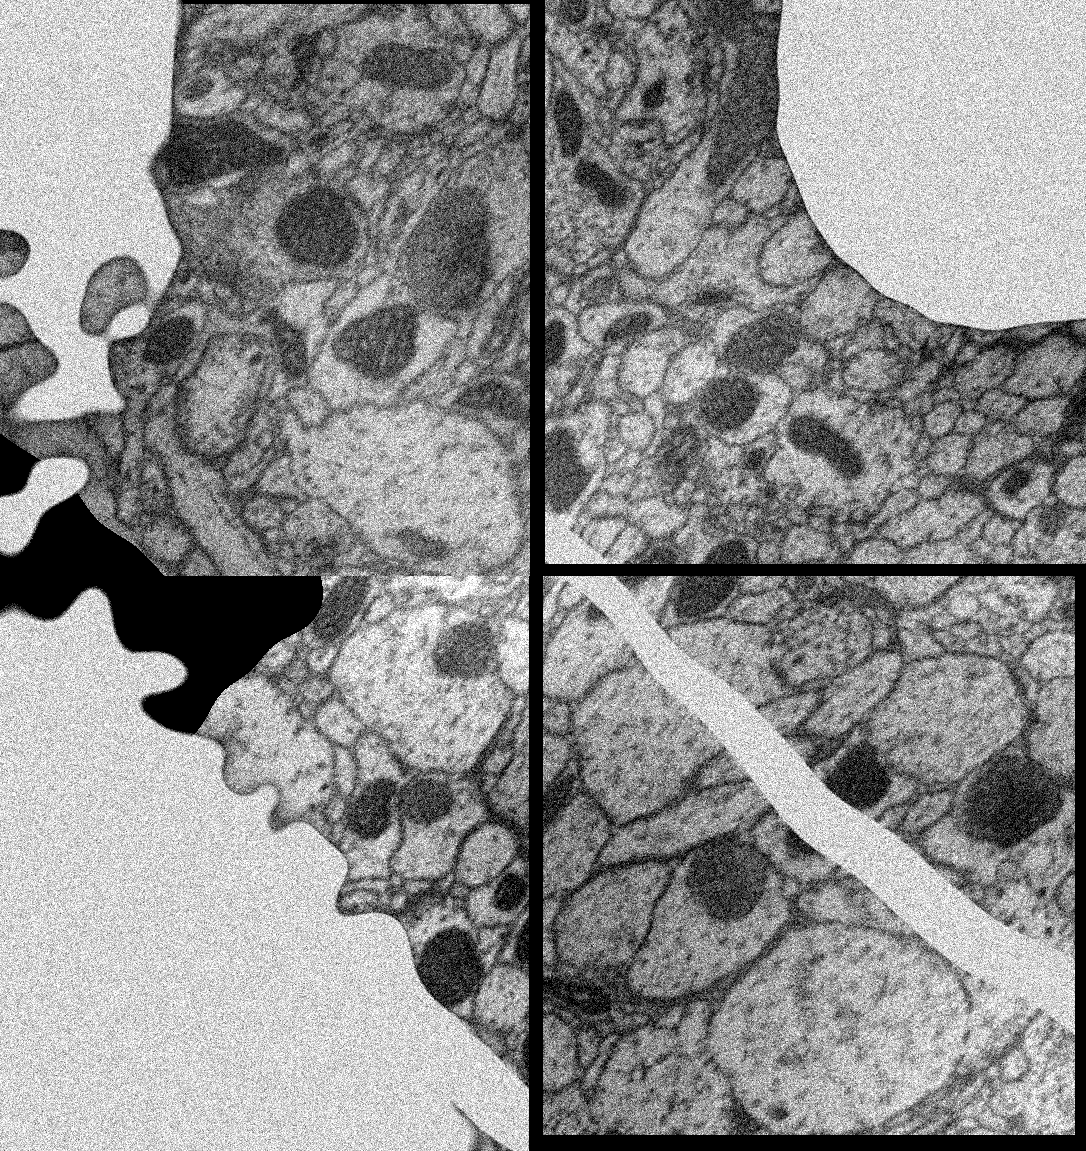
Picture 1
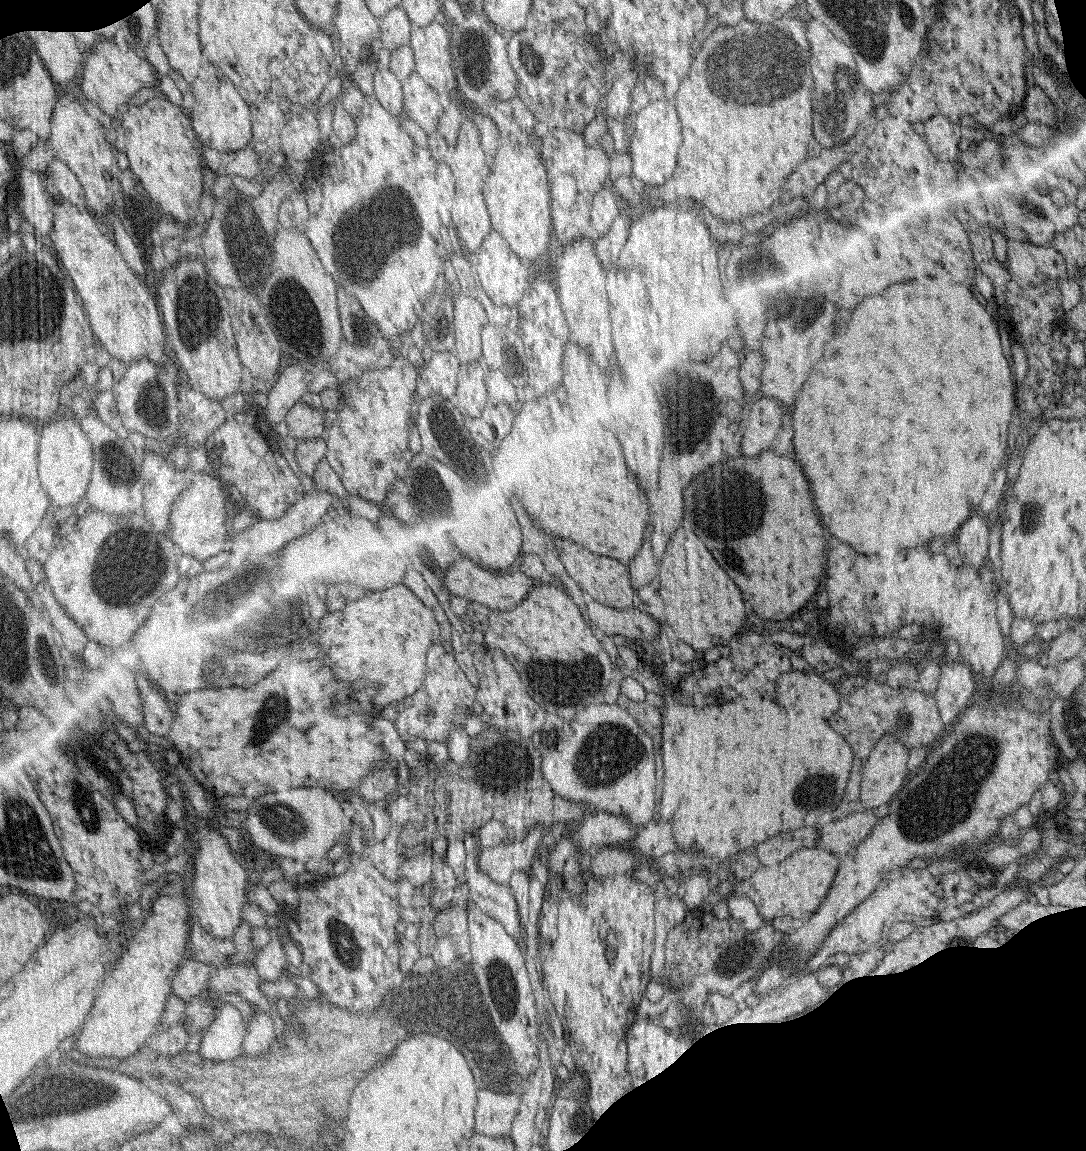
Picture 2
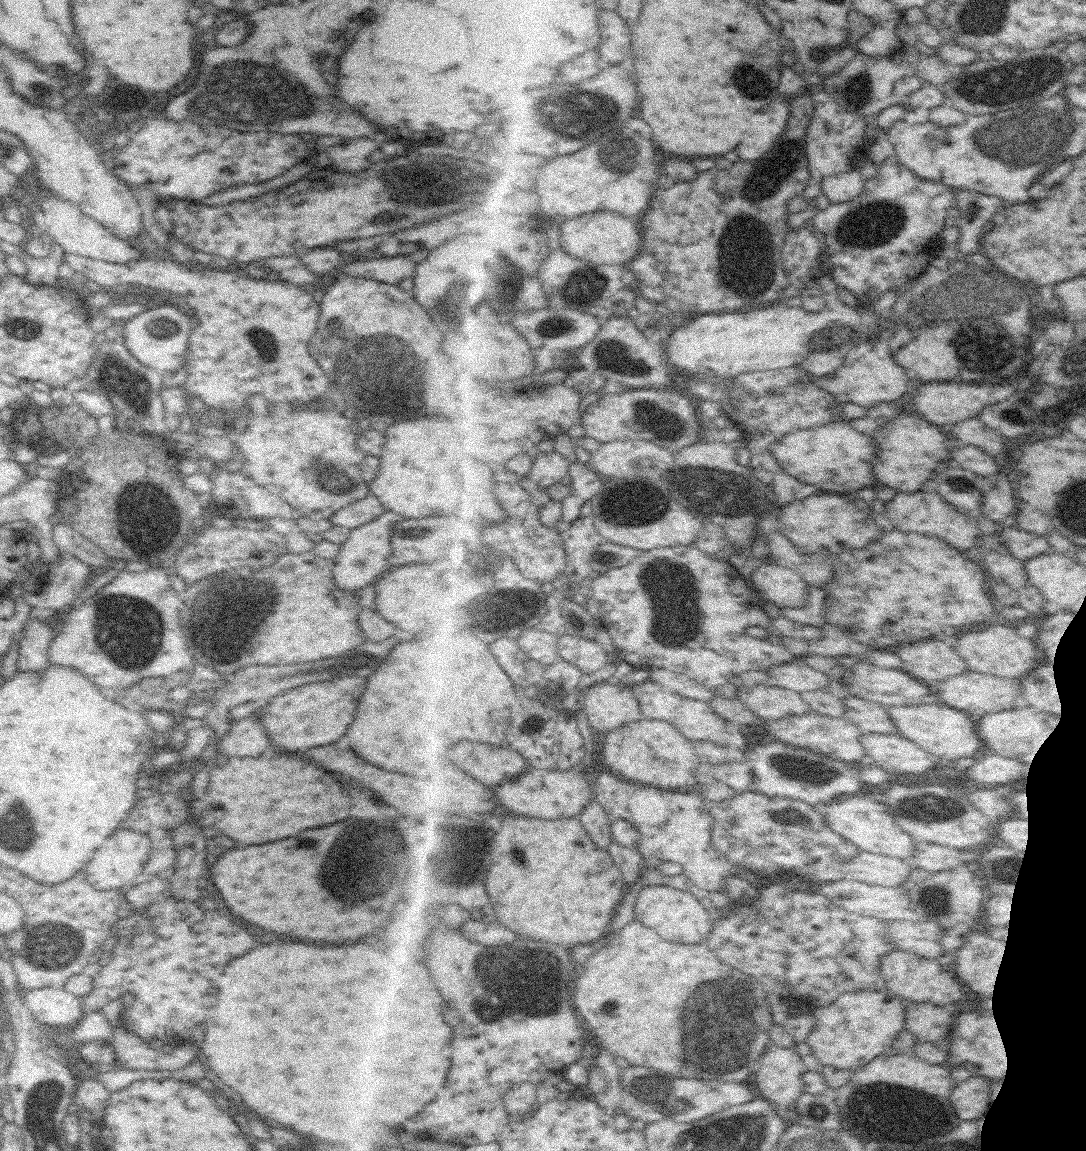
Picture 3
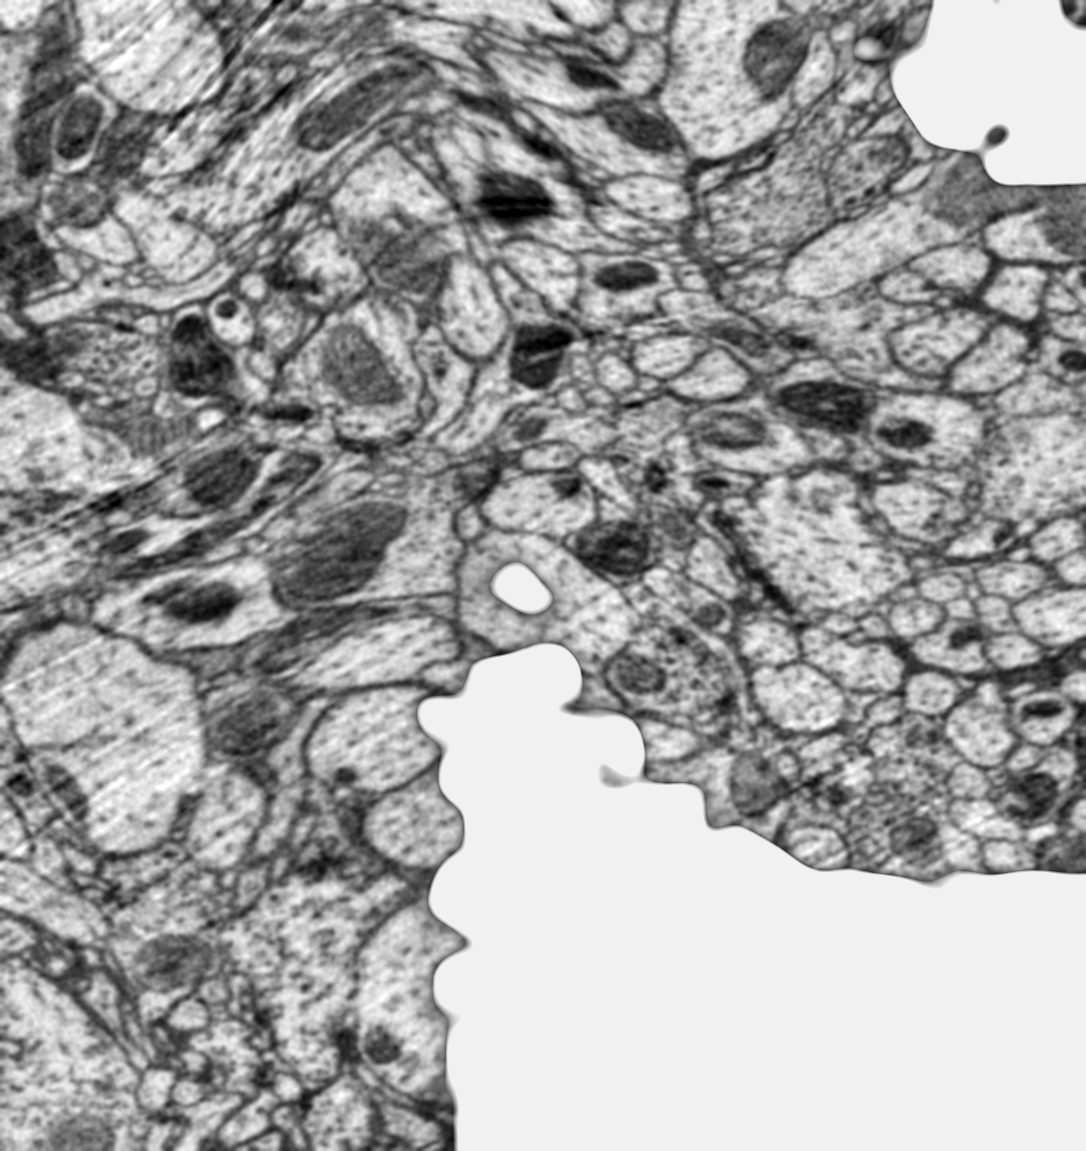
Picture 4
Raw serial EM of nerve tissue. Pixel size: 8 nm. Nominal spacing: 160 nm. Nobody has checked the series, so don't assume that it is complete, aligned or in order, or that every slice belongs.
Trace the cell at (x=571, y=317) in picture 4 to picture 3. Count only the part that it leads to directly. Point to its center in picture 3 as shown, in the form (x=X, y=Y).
(x=498, y=352)

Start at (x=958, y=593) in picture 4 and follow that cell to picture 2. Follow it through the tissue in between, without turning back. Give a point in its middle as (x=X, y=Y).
(x=388, y=90)

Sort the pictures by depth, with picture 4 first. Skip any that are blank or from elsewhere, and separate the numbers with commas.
4, 1, 3, 2

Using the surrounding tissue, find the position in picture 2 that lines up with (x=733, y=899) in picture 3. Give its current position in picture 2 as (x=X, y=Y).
(x=622, y=79)

